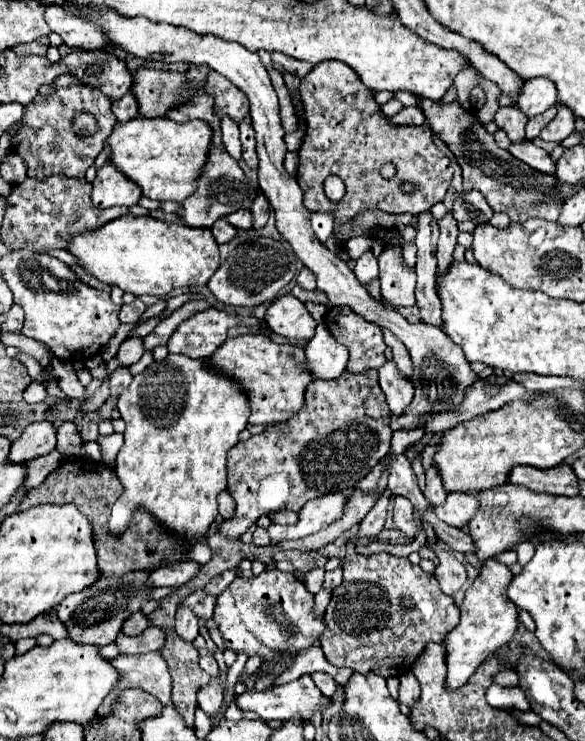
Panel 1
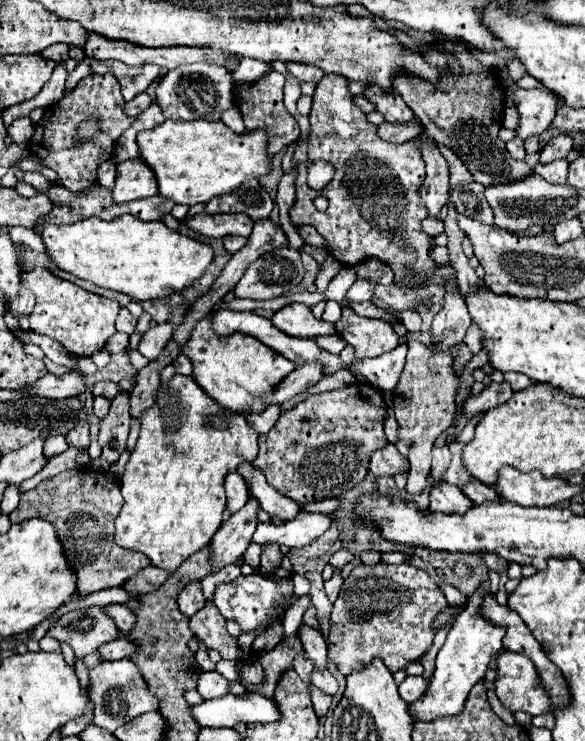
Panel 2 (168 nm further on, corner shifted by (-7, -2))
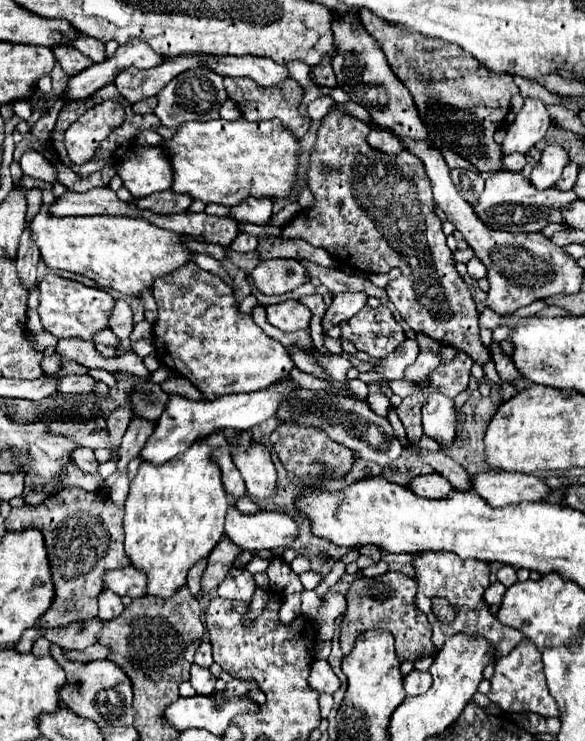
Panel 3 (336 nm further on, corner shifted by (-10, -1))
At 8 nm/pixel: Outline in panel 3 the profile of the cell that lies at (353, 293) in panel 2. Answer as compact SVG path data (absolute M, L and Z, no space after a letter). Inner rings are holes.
M345 291L345 293L337 293L333 297L331 307L325 311L325 317L321 321L323 329L329 331L333 325L349 319L351 315L359 313L359 309L363 309L367 305L367 295L363 291Z

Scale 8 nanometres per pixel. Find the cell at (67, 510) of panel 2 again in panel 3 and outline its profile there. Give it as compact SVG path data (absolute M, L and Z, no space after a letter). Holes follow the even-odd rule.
M69 487L39 505L15 507L5 519L5 527L7 531L37 527L45 537L55 583L55 601L37 623L47 629L95 617L95 601L105 589L105 571L131 565L131 559L127 559L123 551L123 509L115 505L103 489L87 493L79 487Z

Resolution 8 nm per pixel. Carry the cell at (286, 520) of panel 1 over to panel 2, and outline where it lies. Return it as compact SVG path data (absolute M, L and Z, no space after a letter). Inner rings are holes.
M242 462L238 466L238 474L246 480L250 494L256 498L260 508L266 510L270 516L278 516L280 520L290 520L292 516L298 514L298 504L288 496L280 494L276 488L272 488L266 482L262 470L258 470L254 464Z

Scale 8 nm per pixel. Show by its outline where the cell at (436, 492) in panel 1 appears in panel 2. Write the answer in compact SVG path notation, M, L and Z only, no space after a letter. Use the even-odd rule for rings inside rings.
M440 446L440 448L432 448L432 476L436 478L436 482L442 482L442 474L446 472L446 468L450 466L450 450L448 446Z

